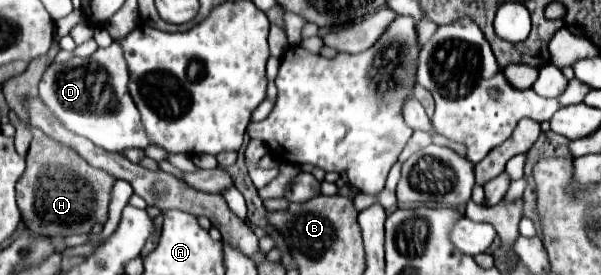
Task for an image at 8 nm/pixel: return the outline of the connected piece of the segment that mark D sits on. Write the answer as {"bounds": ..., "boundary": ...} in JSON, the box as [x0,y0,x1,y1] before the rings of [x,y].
{"bounds":[39,43,149,153],"boundary":[[[115,43],[107,49],[97,49],[85,59],[71,57],[67,63],[51,63],[39,81],[39,97],[69,131],[87,137],[105,151],[121,153],[127,147],[145,149],[149,145],[139,111],[127,91],[127,65],[123,53]]]}

